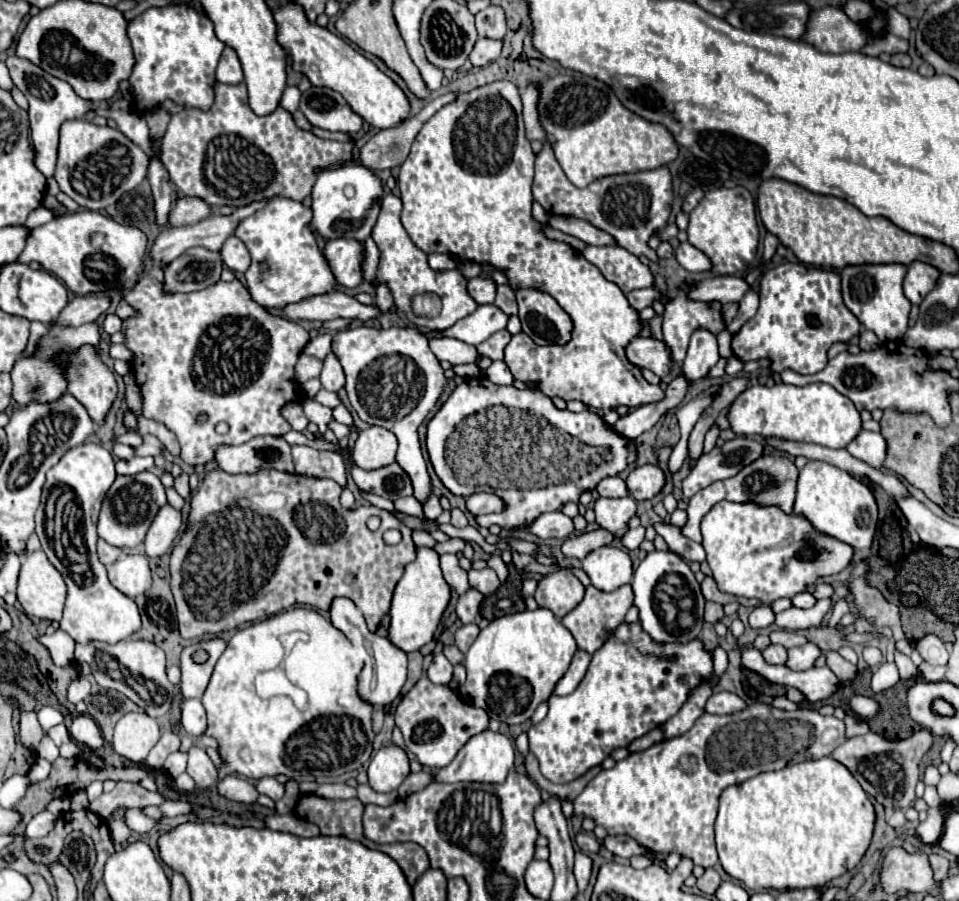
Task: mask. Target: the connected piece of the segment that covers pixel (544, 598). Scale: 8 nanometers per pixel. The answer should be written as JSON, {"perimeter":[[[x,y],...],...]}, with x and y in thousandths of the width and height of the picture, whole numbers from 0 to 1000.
{"perimeter":[[[583,633],[562,644],[558,666],[564,675],[572,675],[581,686],[587,686],[606,668],[608,657],[608,648],[595,633]]]}

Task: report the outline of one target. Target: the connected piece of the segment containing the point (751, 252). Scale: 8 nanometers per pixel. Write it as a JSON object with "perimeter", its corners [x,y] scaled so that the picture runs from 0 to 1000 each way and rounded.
{"perimeter":[[[775,206],[739,211],[718,238],[716,260],[718,269],[741,286],[746,304],[775,302],[787,286],[791,271],[791,253],[787,242],[785,218]]]}

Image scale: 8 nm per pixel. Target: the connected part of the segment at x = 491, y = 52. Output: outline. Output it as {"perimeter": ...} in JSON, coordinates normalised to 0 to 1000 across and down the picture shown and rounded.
{"perimeter":[[[499,42],[493,58],[489,60],[489,69],[495,75],[504,75],[510,69],[514,69],[522,60],[522,47],[520,44],[510,44],[510,42]]]}

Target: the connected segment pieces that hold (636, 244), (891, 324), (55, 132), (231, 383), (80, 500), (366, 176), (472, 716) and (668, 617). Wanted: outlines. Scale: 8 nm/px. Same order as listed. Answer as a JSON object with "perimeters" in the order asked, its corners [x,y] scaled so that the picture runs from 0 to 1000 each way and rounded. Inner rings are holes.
{"perimeters":[[[[568,155],[564,169],[558,175],[558,202],[556,202],[558,222],[572,238],[595,238],[616,246],[620,253],[637,260],[641,269],[654,275],[658,282],[673,282],[677,289],[687,289],[683,277],[675,273],[675,266],[689,253],[693,253],[700,224],[702,224],[702,200],[698,186],[689,184],[683,189],[660,191],[660,193],[643,193],[631,195],[616,202],[612,209],[597,206],[587,186],[583,184],[575,160]]],[[[900,293],[881,295],[877,300],[881,340],[896,353],[896,357],[904,366],[910,366],[920,381],[937,377],[946,368],[950,335],[942,326],[944,302],[946,302],[944,293]]],[[[9,62],[5,67],[14,93],[26,104],[30,113],[30,133],[32,133],[32,153],[36,164],[36,184],[47,195],[53,198],[57,191],[57,178],[59,178],[59,160],[62,160],[62,142],[68,133],[87,133],[91,124],[99,122],[99,115],[95,111],[84,111],[74,98],[72,91],[62,89],[41,73],[32,71],[26,64]]],[[[160,295],[155,304],[151,304],[143,317],[130,326],[130,335],[137,337],[139,342],[145,344],[145,353],[137,353],[137,355],[128,355],[128,366],[132,371],[132,386],[139,391],[139,413],[141,413],[141,420],[143,420],[143,426],[147,431],[147,440],[149,440],[149,462],[151,464],[160,464],[160,466],[166,466],[170,468],[178,479],[185,482],[185,488],[189,493],[189,508],[191,513],[199,515],[199,517],[208,517],[208,515],[214,515],[218,511],[222,511],[222,502],[228,493],[253,493],[253,491],[260,491],[262,486],[266,484],[274,484],[274,482],[281,482],[281,484],[295,484],[297,479],[303,477],[303,473],[297,468],[297,464],[293,462],[293,453],[308,444],[308,442],[314,442],[318,437],[314,437],[308,420],[306,420],[306,408],[308,408],[308,402],[314,393],[314,388],[318,386],[318,382],[322,380],[322,371],[318,364],[314,364],[312,360],[303,357],[303,355],[297,355],[297,353],[291,353],[291,351],[285,351],[281,344],[272,342],[270,337],[266,337],[258,324],[258,320],[249,313],[249,311],[243,311],[243,313],[226,313],[210,324],[199,324],[199,326],[170,326],[168,324],[168,315],[170,315],[170,300],[168,295]],[[208,459],[214,459],[216,466],[214,468],[205,468]],[[226,468],[237,468],[239,471],[239,479],[237,482],[226,482],[224,479],[224,471]]],[[[89,491],[72,502],[49,524],[43,562],[36,570],[39,595],[51,624],[64,635],[70,648],[68,679],[62,697],[82,713],[112,710],[120,715],[147,697],[143,670],[126,659],[112,642],[109,628],[101,619],[101,573],[105,557],[120,533],[118,506],[105,493]]],[[[358,184],[351,189],[337,189],[331,195],[331,202],[326,206],[326,244],[324,251],[331,260],[339,264],[370,264],[370,266],[383,266],[387,262],[387,255],[393,246],[393,238],[397,233],[399,222],[399,206],[397,200],[381,184]]],[[[441,750],[420,775],[414,786],[412,804],[420,812],[422,828],[435,839],[435,844],[449,855],[458,855],[466,850],[479,830],[495,815],[508,810],[510,795],[504,786],[487,781],[481,772],[477,772],[466,761],[452,759],[445,750]]],[[[700,610],[677,613],[664,628],[658,653],[662,661],[660,673],[666,677],[666,693],[677,701],[677,706],[681,706],[681,710],[685,710],[685,715],[716,715],[729,706],[733,695],[733,659],[721,630],[708,615]],[[698,637],[714,642],[712,650],[693,650],[693,642]]]]}

